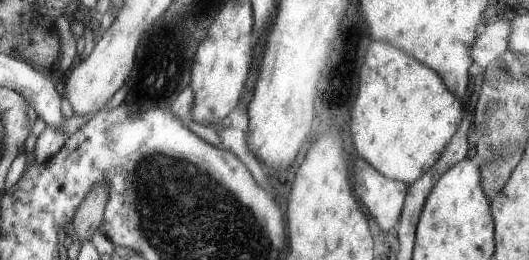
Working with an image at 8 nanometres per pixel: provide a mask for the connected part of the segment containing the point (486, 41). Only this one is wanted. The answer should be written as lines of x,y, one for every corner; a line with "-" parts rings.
496,21
482,26
477,40
473,41
470,49
474,63
484,69
491,61
506,49
506,37
508,37
508,23

